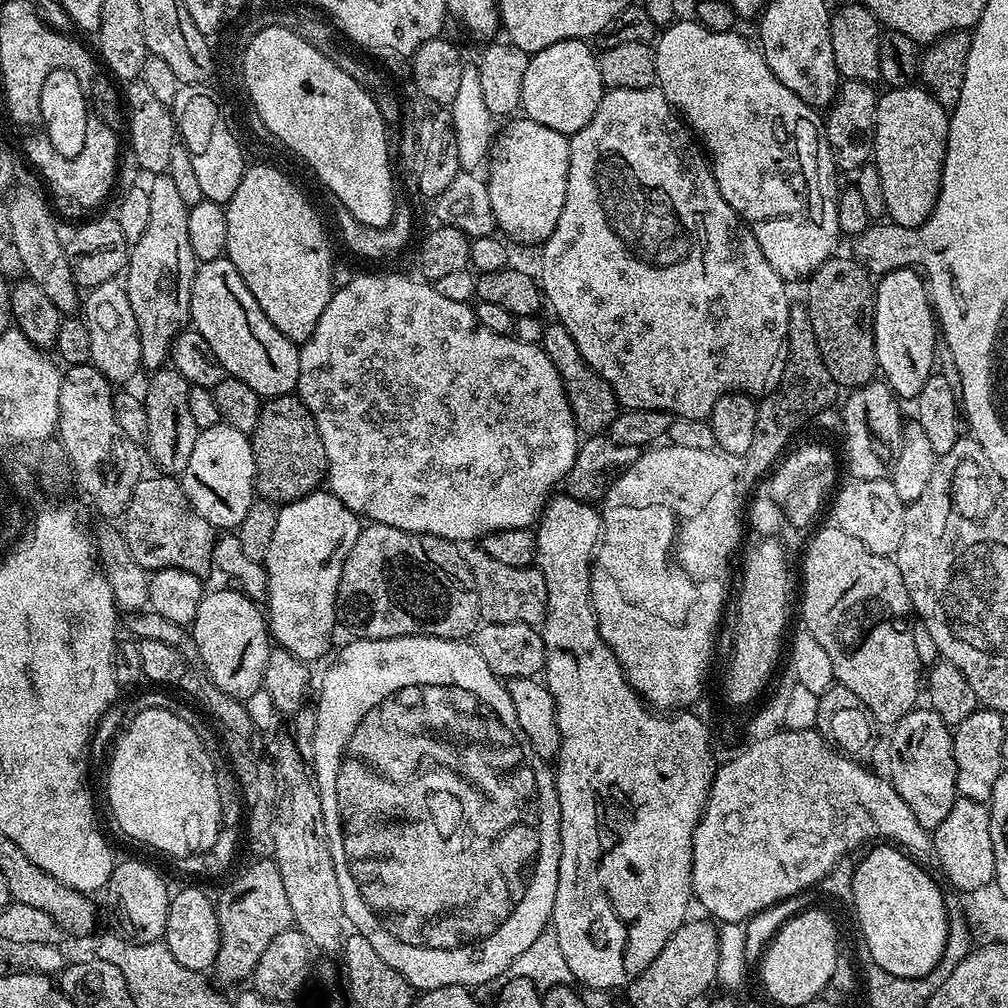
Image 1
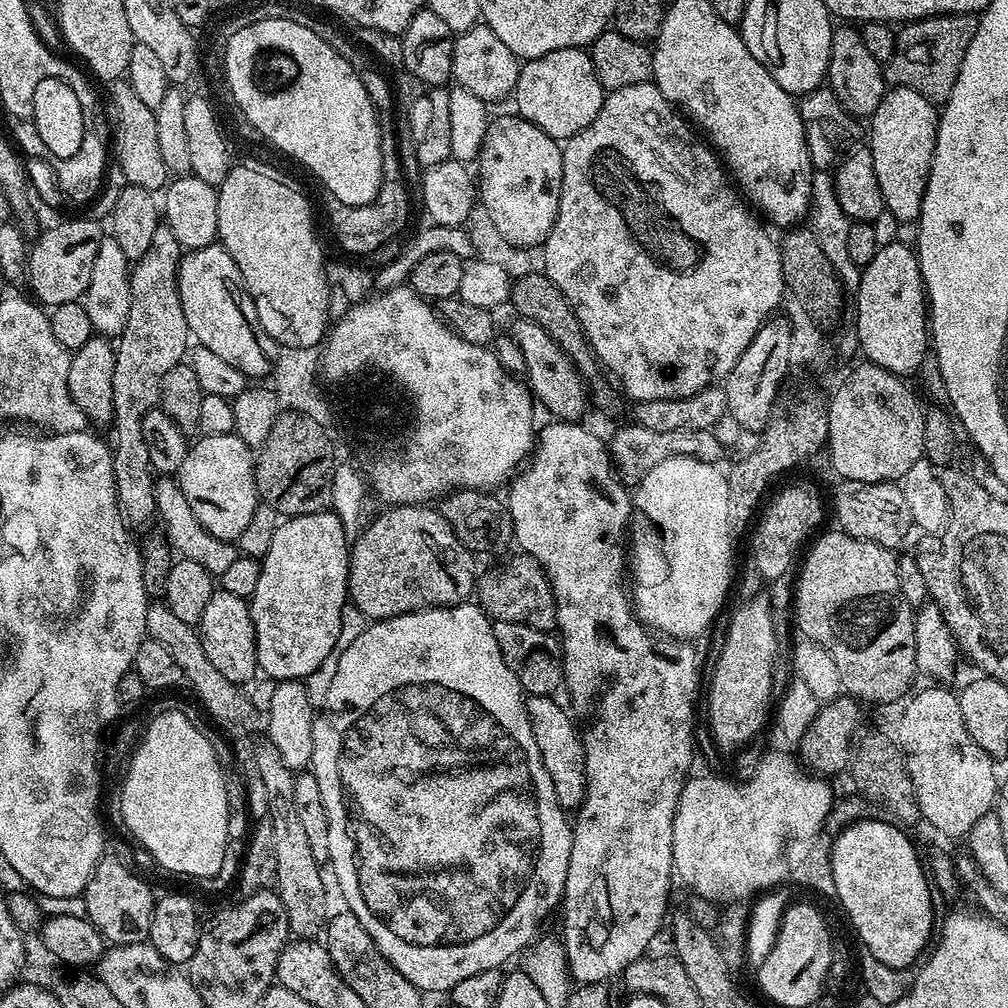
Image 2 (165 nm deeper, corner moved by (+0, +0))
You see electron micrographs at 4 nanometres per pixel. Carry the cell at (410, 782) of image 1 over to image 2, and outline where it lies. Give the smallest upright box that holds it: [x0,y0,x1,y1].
[310,602,572,993]

